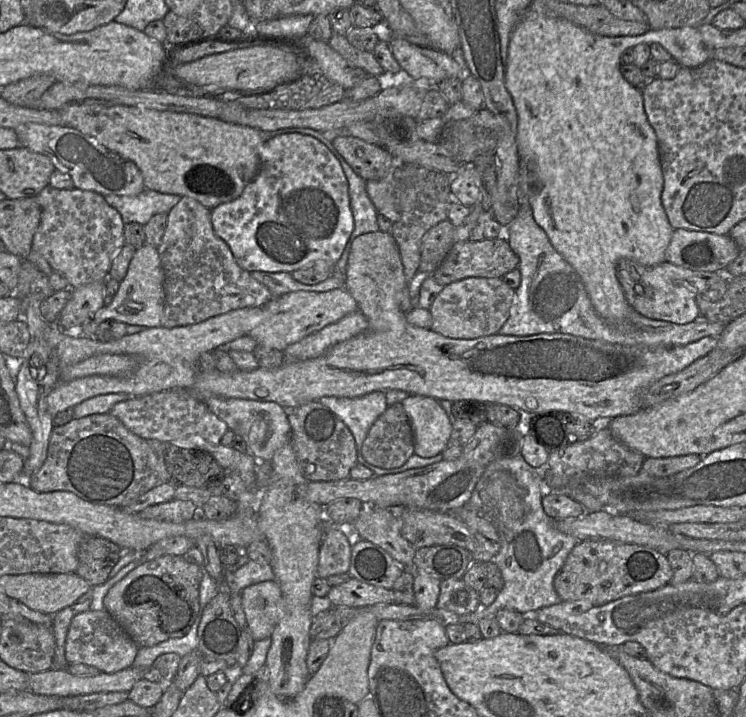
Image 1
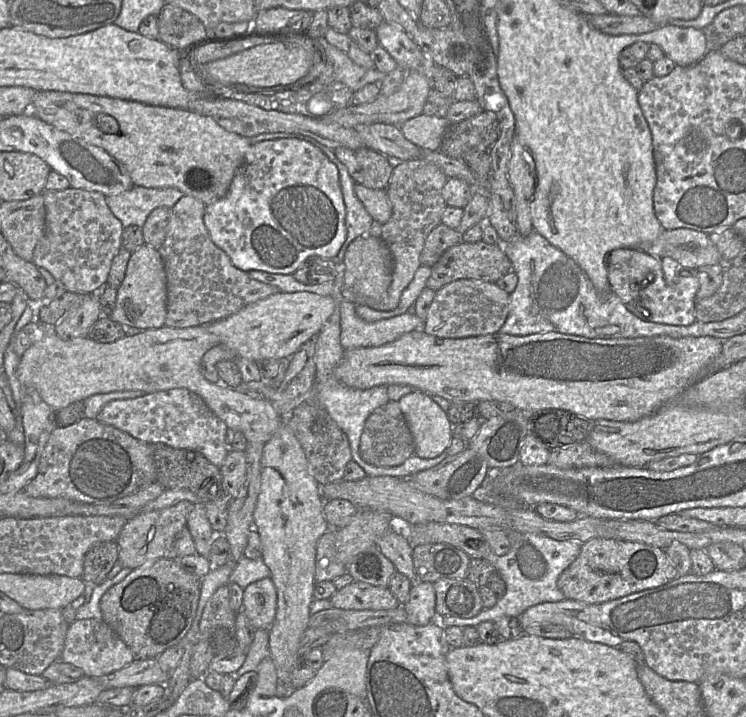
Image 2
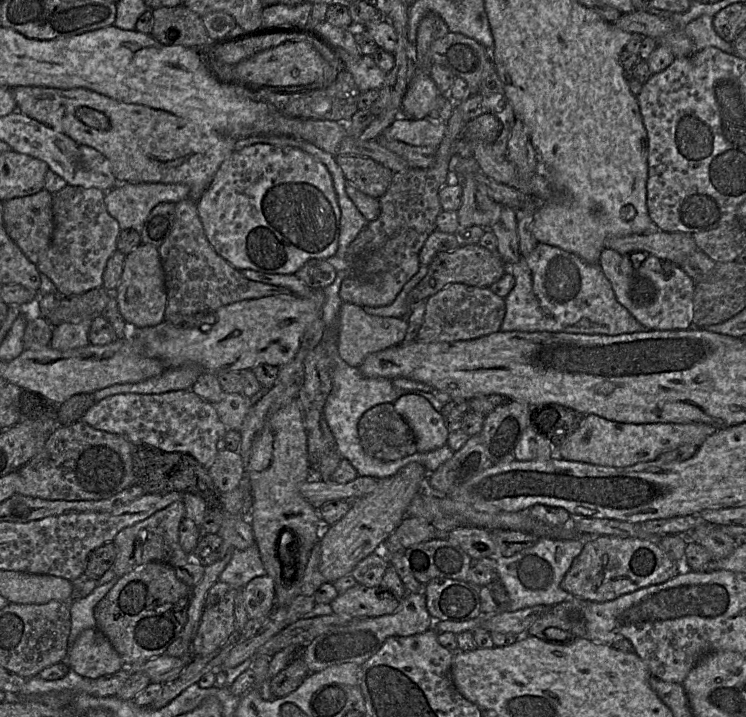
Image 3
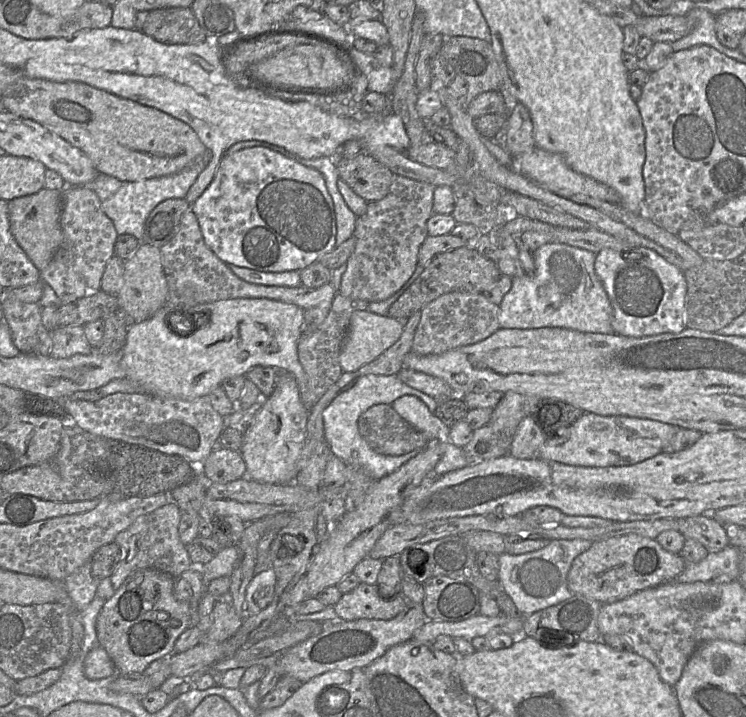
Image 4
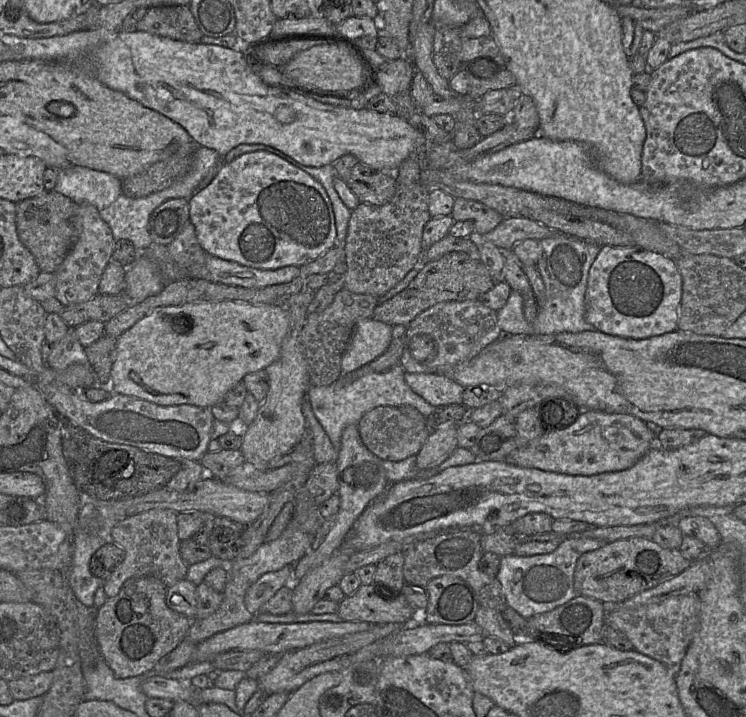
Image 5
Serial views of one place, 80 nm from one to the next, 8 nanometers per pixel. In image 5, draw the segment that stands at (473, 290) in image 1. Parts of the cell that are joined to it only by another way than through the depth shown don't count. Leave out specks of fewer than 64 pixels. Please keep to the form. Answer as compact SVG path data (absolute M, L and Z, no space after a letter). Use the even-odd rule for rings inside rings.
M478 299L440 302L421 312L407 325L400 365L408 373L444 374L453 366L472 359L502 335L497 311Z

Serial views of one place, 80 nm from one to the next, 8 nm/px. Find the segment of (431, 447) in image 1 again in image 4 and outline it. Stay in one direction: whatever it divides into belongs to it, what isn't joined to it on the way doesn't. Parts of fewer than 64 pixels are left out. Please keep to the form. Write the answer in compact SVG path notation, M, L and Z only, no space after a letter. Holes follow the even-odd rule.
M405 395L392 403L393 409L428 440L444 439L443 423L415 396Z

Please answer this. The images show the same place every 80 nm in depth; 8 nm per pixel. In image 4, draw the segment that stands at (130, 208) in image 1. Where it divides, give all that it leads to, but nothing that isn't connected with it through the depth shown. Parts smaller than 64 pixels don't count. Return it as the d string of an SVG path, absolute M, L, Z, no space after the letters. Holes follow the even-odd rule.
M207 151L177 173L136 182L123 182L115 194L102 202L102 210L112 220L118 235L130 234L142 243L145 223L151 211L159 203L167 199L185 198L198 176L208 166L210 160L211 153Z

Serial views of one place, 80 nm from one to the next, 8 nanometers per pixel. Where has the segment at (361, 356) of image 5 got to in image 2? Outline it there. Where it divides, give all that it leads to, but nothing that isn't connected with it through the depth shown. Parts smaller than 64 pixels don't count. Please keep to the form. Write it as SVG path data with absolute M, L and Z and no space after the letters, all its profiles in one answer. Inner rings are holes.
M342 301L340 310L340 343L344 351L378 347L390 343L405 333L423 330L425 322L411 308L396 317L367 322L355 310L356 305Z

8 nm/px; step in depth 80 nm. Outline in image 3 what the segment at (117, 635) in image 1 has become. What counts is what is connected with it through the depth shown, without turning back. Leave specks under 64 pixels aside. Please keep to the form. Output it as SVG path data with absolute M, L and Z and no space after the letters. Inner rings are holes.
M96 627L80 633L63 662L90 679L112 675L126 666L108 638Z

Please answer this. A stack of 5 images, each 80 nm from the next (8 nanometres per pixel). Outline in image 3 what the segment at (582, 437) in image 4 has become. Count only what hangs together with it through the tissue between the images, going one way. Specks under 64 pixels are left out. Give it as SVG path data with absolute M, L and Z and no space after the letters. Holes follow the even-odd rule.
M589 414L581 425L559 446L552 457L610 467L628 467L656 460L662 453L683 444L701 445L717 428L705 423L645 423L633 424L608 420Z

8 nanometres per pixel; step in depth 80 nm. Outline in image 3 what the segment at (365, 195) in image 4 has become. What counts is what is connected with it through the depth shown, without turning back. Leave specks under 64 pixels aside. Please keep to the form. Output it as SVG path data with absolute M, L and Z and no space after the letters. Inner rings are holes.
M352 155L335 158L346 180L362 193L379 199L390 186L393 172L373 159Z

